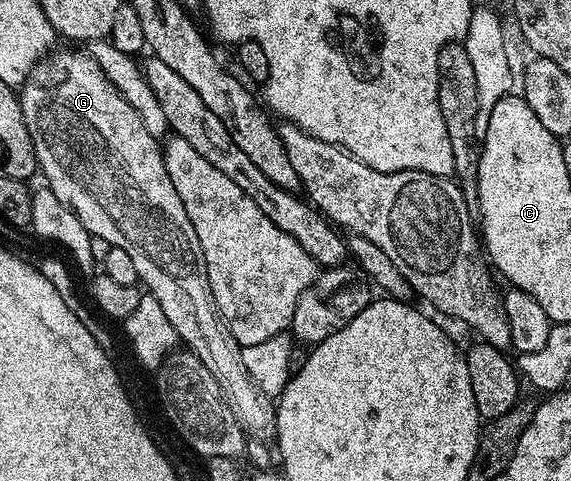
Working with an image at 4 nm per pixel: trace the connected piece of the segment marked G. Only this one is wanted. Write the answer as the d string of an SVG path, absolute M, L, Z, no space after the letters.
M56 49L54 52L48 53L42 61L35 64L31 74L24 80L21 89L18 91L21 116L25 116L25 128L29 128L29 140L33 140L37 170L40 175L43 173L42 181L54 192L57 200L61 200L61 204L65 204L75 213L77 220L81 220L83 227L98 241L100 238L103 244L107 246L125 248L125 252L129 252L129 256L133 260L133 268L137 268L139 282L145 287L146 293L152 294L157 300L157 304L161 304L161 312L165 312L165 320L169 320L169 324L173 324L176 339L186 349L193 351L197 360L201 360L201 364L205 364L205 368L209 368L209 372L213 372L213 380L217 380L217 384L221 388L233 416L238 420L240 428L250 437L252 434L253 437L270 443L275 437L276 403L268 394L261 392L261 388L257 388L257 384L253 384L249 372L245 372L245 363L241 360L243 347L235 339L233 332L229 332L229 328L223 322L223 317L219 315L219 309L213 300L213 292L209 288L209 276L205 268L205 256L201 252L201 240L197 240L197 232L193 232L193 224L189 224L189 212L185 212L185 204L181 200L177 188L173 188L173 180L169 180L169 172L165 172L165 162L160 143L149 132L149 128L145 128L141 116L137 116L137 112L133 112L133 107L117 92L117 88L113 88L113 84L105 76L105 72L101 72L97 60L93 60L90 53L83 51L82 54L79 51L82 49L71 49L75 50Z

